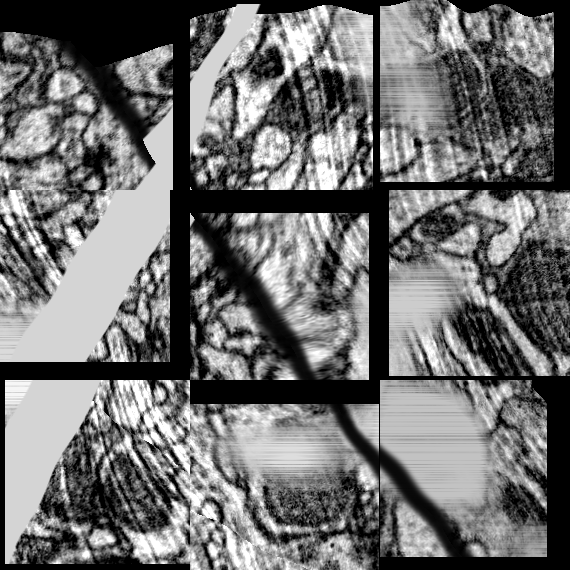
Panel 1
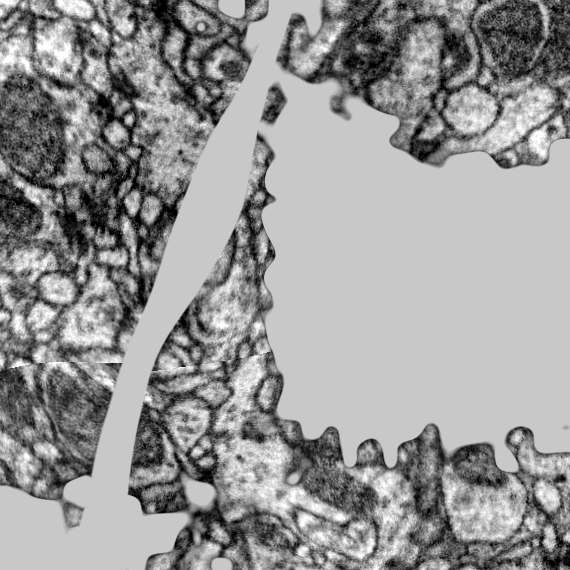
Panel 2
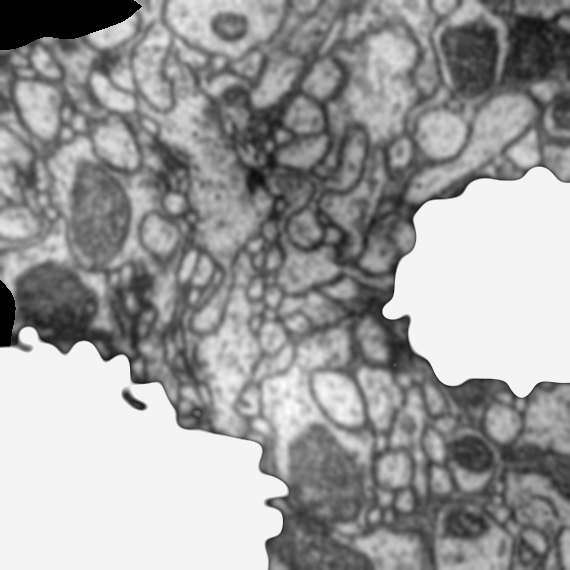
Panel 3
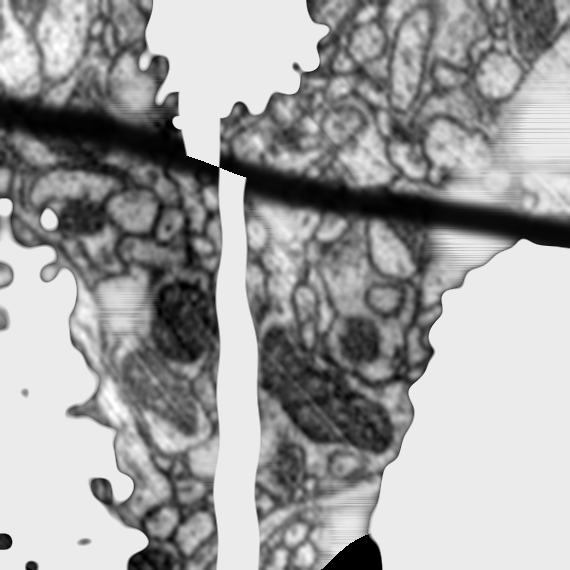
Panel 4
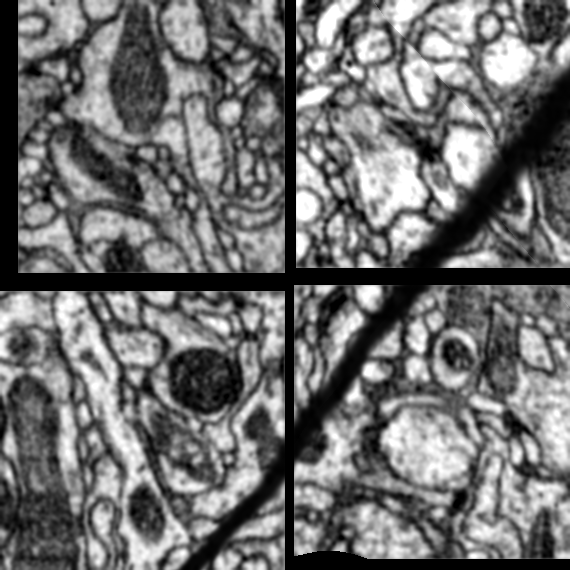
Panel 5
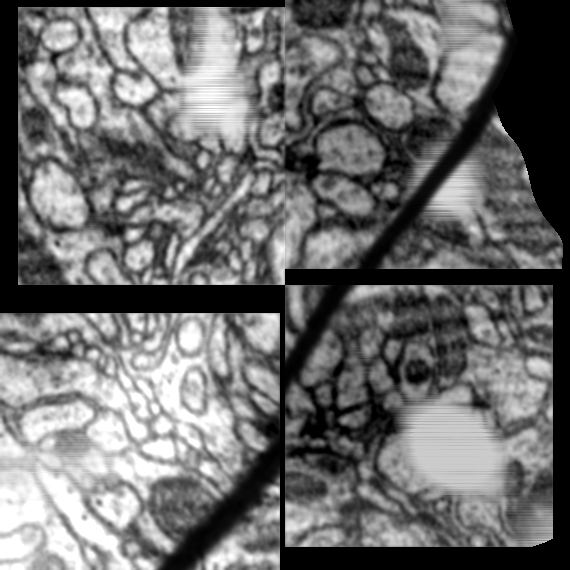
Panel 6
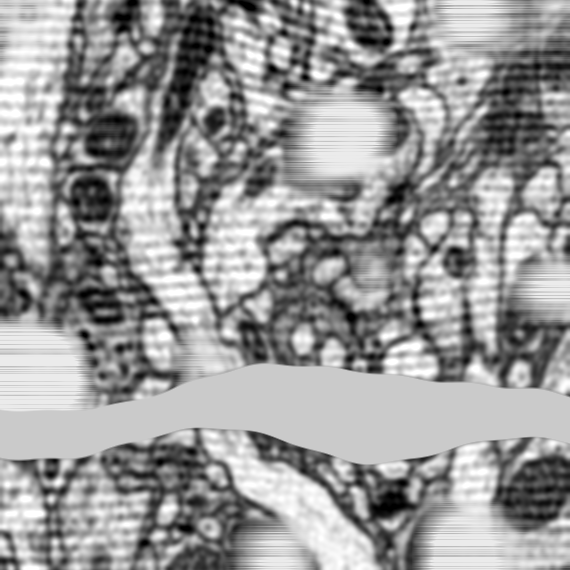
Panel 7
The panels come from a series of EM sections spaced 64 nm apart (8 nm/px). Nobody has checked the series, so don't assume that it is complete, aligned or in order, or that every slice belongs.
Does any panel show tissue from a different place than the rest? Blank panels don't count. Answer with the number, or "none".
7

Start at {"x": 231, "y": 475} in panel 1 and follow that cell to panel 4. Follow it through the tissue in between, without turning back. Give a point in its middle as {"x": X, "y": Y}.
{"x": 307, "y": 302}

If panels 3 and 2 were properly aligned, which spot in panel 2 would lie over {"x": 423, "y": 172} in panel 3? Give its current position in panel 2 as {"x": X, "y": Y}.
{"x": 449, "y": 145}

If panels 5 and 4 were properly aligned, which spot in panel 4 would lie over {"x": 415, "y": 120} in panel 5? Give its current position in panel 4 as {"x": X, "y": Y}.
{"x": 394, "y": 111}

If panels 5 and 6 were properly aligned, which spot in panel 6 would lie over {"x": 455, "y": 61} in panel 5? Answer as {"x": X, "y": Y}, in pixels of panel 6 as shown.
{"x": 345, "y": 111}

